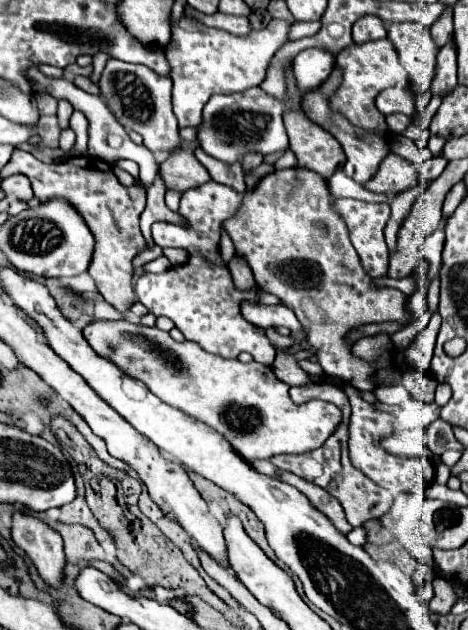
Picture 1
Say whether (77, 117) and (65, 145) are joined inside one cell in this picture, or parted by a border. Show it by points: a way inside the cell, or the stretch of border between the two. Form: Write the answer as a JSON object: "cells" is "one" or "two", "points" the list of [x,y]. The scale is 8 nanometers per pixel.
{"cells":"two","points":[[69,128],[72,129],[72,131],[74,131],[74,133],[76,134],[76,144],[75,149],[72,152],[72,155]]}

